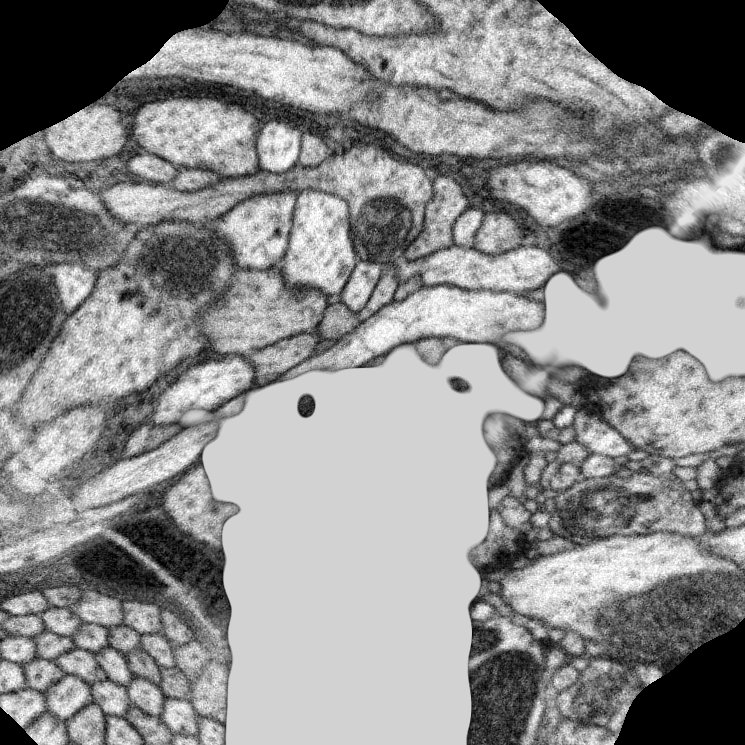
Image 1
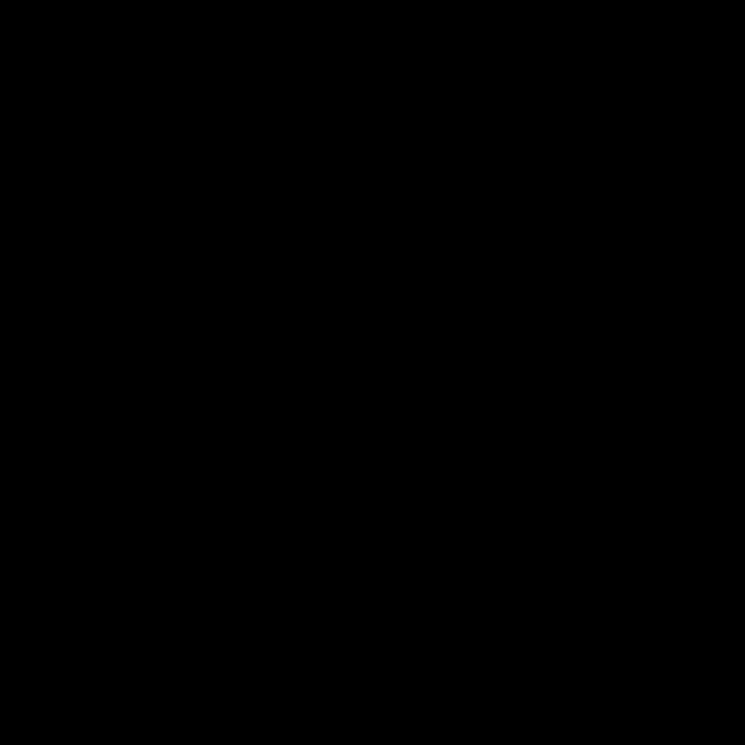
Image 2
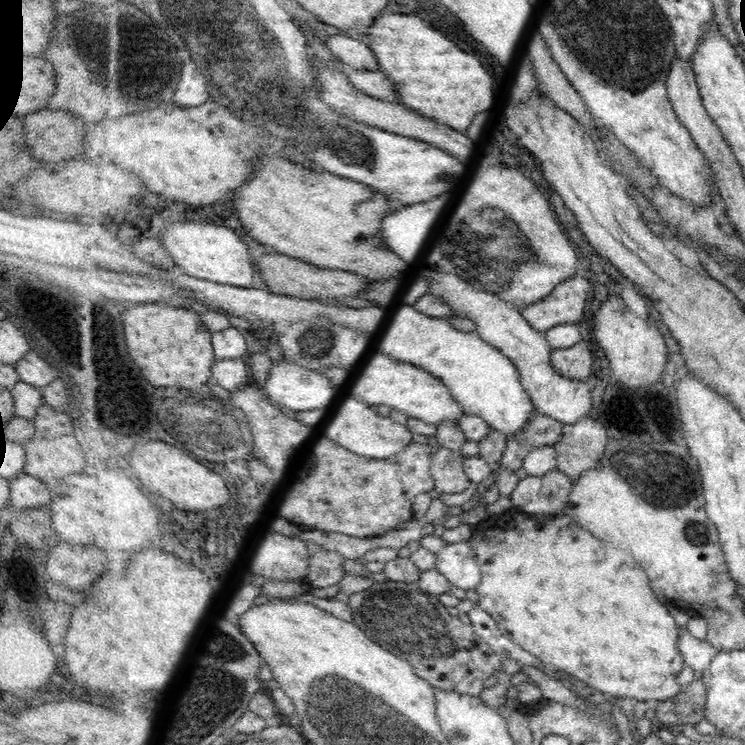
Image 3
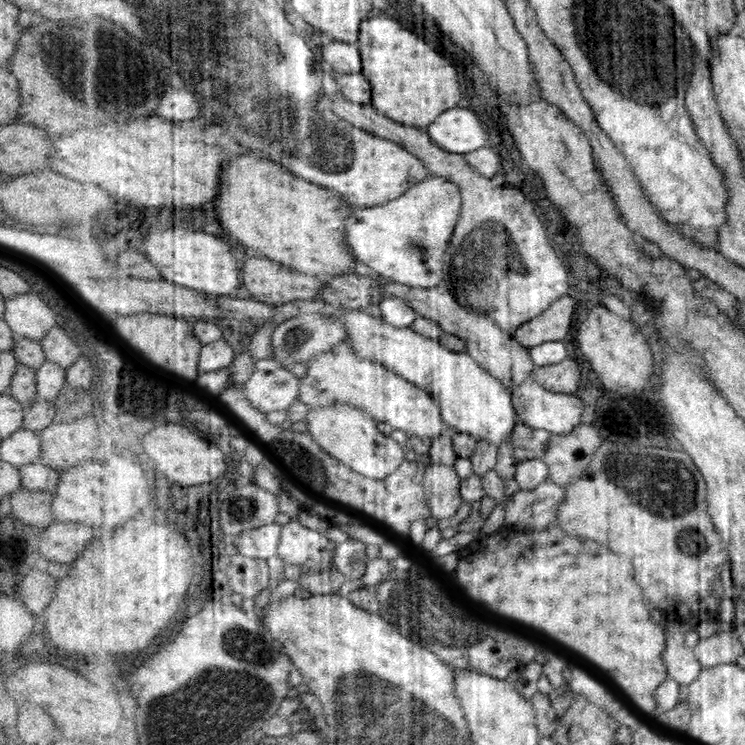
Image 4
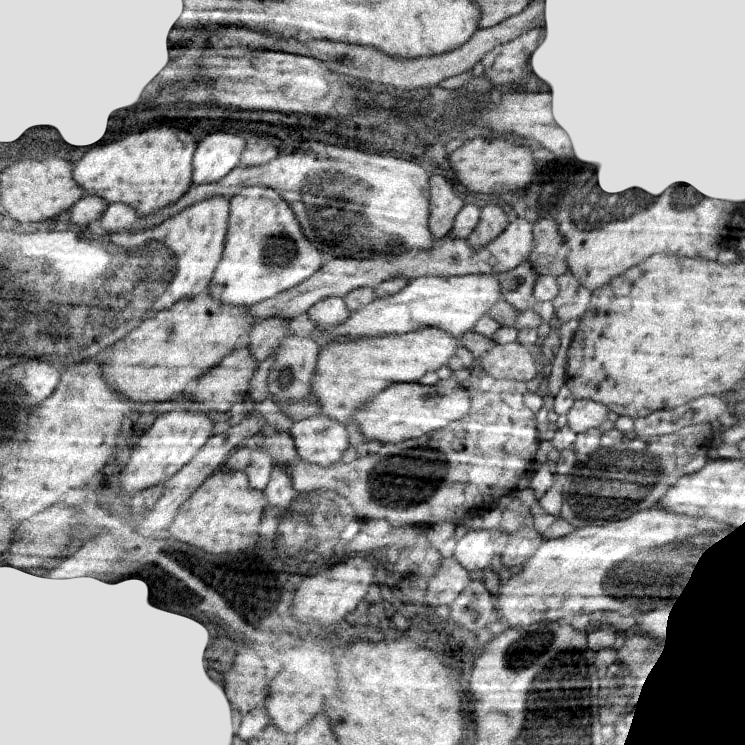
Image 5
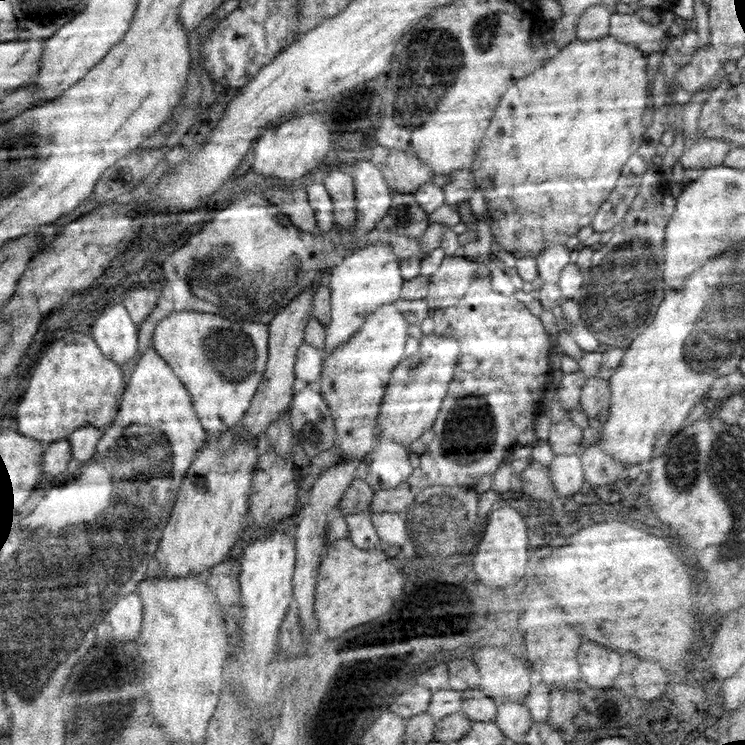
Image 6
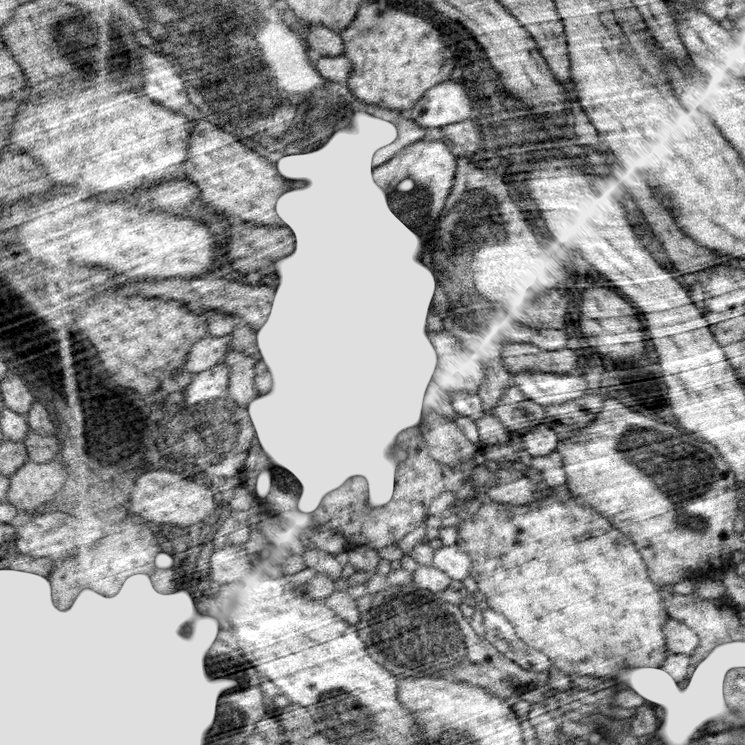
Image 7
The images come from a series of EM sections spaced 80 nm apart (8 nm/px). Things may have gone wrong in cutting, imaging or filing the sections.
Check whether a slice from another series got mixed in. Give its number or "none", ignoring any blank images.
none

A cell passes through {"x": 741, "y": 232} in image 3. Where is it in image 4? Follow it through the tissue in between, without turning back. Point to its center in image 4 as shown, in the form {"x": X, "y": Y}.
{"x": 742, "y": 241}

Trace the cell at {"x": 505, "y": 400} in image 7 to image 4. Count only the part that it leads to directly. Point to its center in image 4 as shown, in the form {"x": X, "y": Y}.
{"x": 524, "y": 445}

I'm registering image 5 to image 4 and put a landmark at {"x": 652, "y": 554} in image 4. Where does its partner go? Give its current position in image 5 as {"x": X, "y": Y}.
{"x": 673, "y": 230}

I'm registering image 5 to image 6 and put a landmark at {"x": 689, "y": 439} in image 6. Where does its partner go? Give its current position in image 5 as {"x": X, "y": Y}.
{"x": 551, "y": 638}

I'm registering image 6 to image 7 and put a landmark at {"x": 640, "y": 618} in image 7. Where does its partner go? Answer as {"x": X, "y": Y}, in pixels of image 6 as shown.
{"x": 580, "y": 72}

